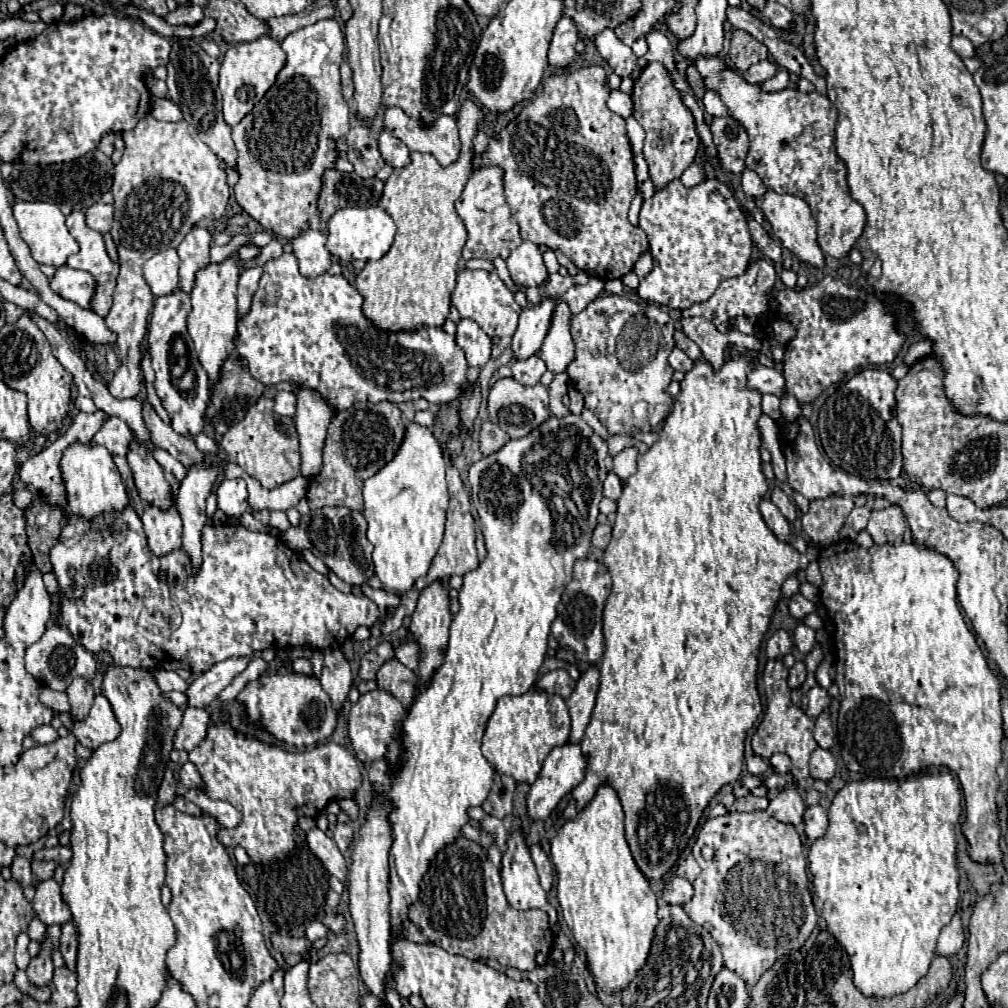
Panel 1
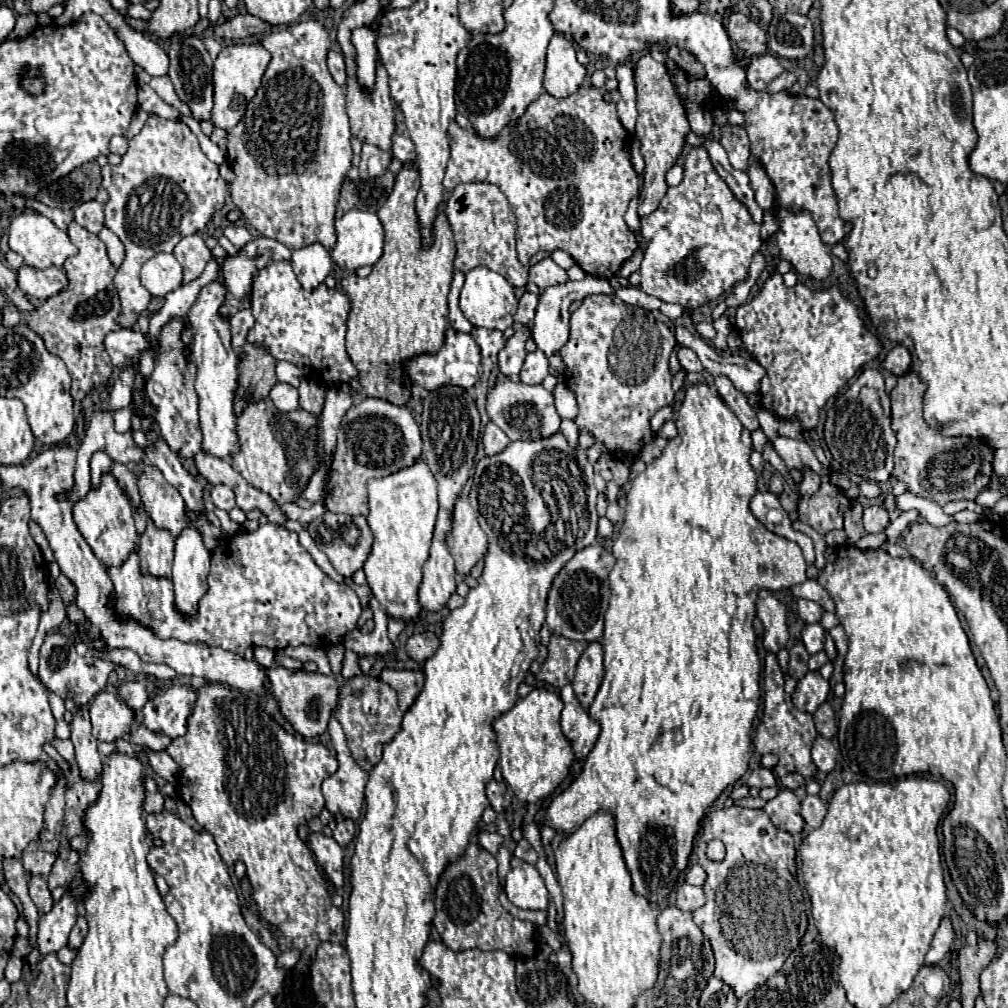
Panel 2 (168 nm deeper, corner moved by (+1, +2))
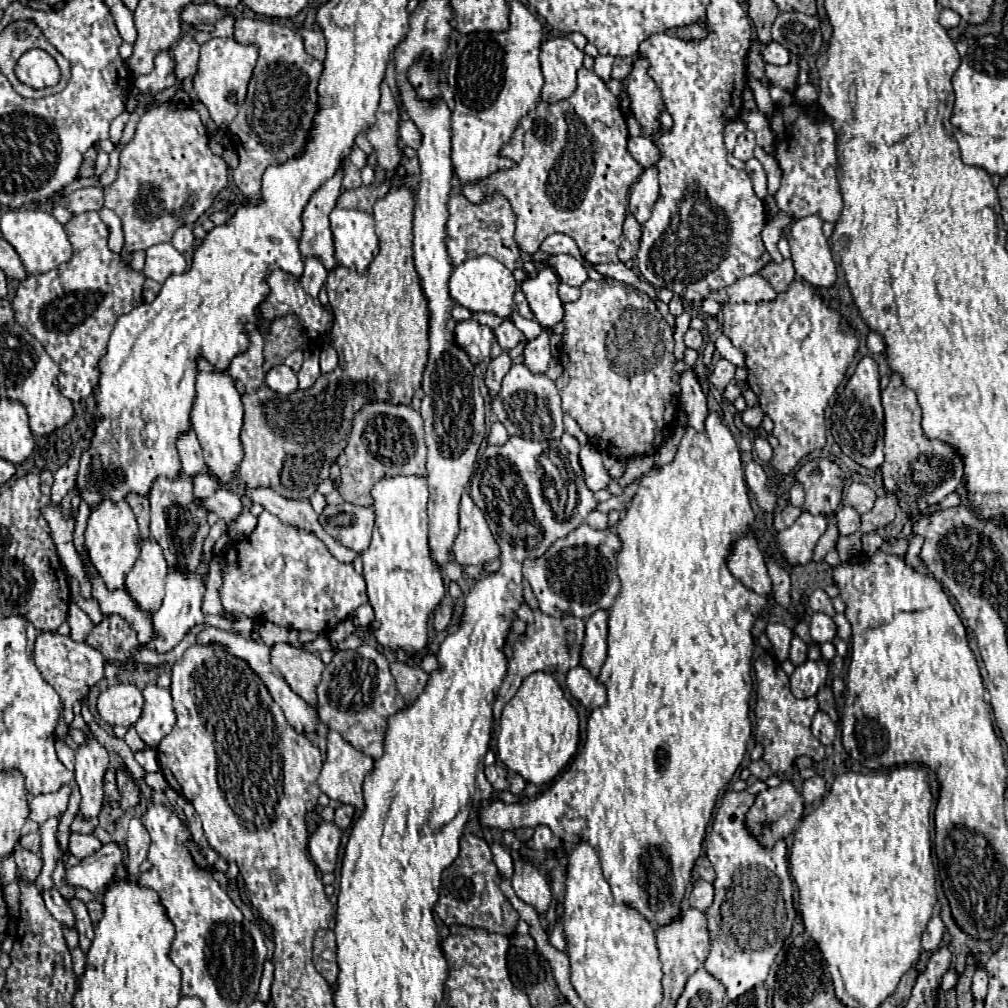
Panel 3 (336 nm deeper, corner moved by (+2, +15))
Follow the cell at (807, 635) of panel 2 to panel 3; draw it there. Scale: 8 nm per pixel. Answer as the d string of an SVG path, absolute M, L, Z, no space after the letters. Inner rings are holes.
M815 612L809 620L809 628L811 628L811 638L819 644L823 642L831 642L837 636L837 626L833 622L831 616L823 614L823 612Z

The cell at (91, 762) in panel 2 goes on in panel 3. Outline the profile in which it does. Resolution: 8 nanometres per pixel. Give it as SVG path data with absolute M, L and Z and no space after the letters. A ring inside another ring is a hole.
M91 734L75 754L75 780L81 790L81 806L75 818L95 818L103 808L103 778L109 766L107 750Z

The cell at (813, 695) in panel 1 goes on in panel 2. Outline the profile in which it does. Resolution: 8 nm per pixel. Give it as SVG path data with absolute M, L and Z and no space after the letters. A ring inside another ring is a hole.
M810 671L804 679L798 681L796 693L792 694L792 701L798 710L814 713L828 699L828 693L830 693L828 681L822 679L818 671Z

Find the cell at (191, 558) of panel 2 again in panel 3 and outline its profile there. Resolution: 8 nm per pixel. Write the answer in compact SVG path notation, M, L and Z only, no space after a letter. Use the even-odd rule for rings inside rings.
M205 560L199 564L199 568L197 568L195 572L185 572L185 570L179 570L179 568L169 570L167 584L165 584L163 604L161 604L161 608L151 616L153 638L145 644L145 648L165 654L165 652L173 650L173 648L185 638L187 630L189 630L193 624L197 624L197 622L207 622L207 625L223 630L235 628L242 633L249 633L254 629L254 622L248 618L230 622L221 616L207 616L207 614L201 612L201 600L203 600L203 592L205 592L205 586L203 586L201 578L203 578L205 572L207 572L207 562L205 562Z

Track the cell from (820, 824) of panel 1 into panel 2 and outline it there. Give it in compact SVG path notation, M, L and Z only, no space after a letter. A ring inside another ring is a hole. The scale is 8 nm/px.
M806 795L802 801L802 817L810 829L818 829L826 815L826 805L816 795Z

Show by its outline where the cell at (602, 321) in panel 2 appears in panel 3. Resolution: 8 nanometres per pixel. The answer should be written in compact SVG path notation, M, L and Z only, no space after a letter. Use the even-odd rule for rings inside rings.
M587 280L583 286L581 286L581 296L577 302L571 302L571 304L565 304L565 316L563 316L563 322L565 322L565 332L563 332L563 348L561 348L561 356L559 356L559 362L563 366L563 372L561 376L555 380L559 392L561 392L561 400L563 400L563 412L567 412L571 418L577 420L577 424L581 426L581 430L591 438L589 444L595 446L597 450L601 452L607 452L609 456L615 456L615 458L623 458L623 460L629 460L633 456L645 456L645 454L655 454L657 448L663 444L665 440L665 430L673 430L673 422L677 420L675 418L675 412L679 408L679 384L673 380L673 364L675 364L675 356L673 356L673 330L671 326L665 322L665 318L659 314L659 310L655 308L655 304L651 302L651 298L629 286L629 284L623 284L623 282L617 282L617 280L601 280L601 282L595 282L595 280Z

